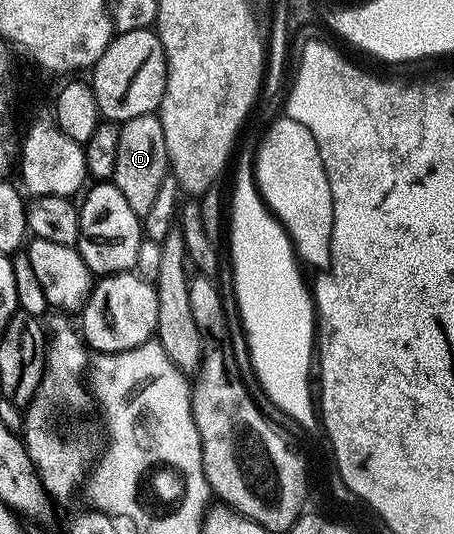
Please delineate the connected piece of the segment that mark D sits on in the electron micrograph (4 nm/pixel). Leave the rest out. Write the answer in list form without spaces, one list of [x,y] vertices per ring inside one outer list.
[[[158,113],[133,116],[133,120],[122,123],[119,126],[117,154],[110,181],[115,183],[117,192],[125,196],[129,208],[133,208],[133,212],[137,215],[147,214],[149,208],[153,208],[153,200],[157,200],[157,192],[161,192],[161,184],[168,177],[165,132],[161,128]]]

